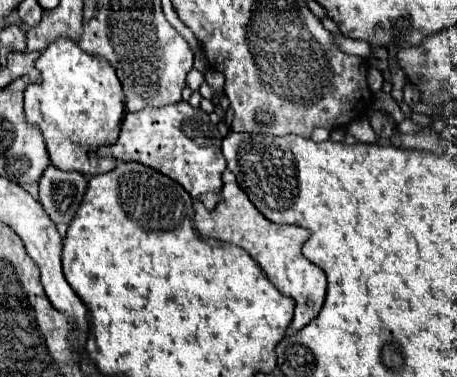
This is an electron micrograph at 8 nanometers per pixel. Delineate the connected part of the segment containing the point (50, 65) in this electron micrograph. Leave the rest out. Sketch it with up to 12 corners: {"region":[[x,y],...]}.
{"region":[[55,40],[25,118],[55,168],[99,174],[125,114],[107,60]]}

